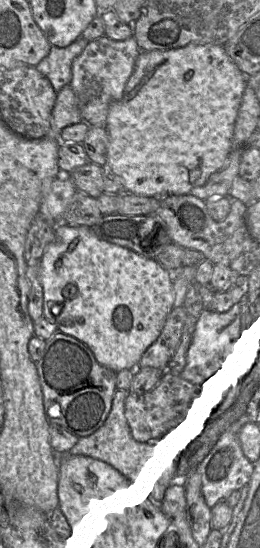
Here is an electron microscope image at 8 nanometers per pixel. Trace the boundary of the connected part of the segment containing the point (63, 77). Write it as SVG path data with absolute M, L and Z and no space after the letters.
M80 37L65 48L52 46L49 54L35 66L50 81L56 93L70 84L72 62L88 42Z

